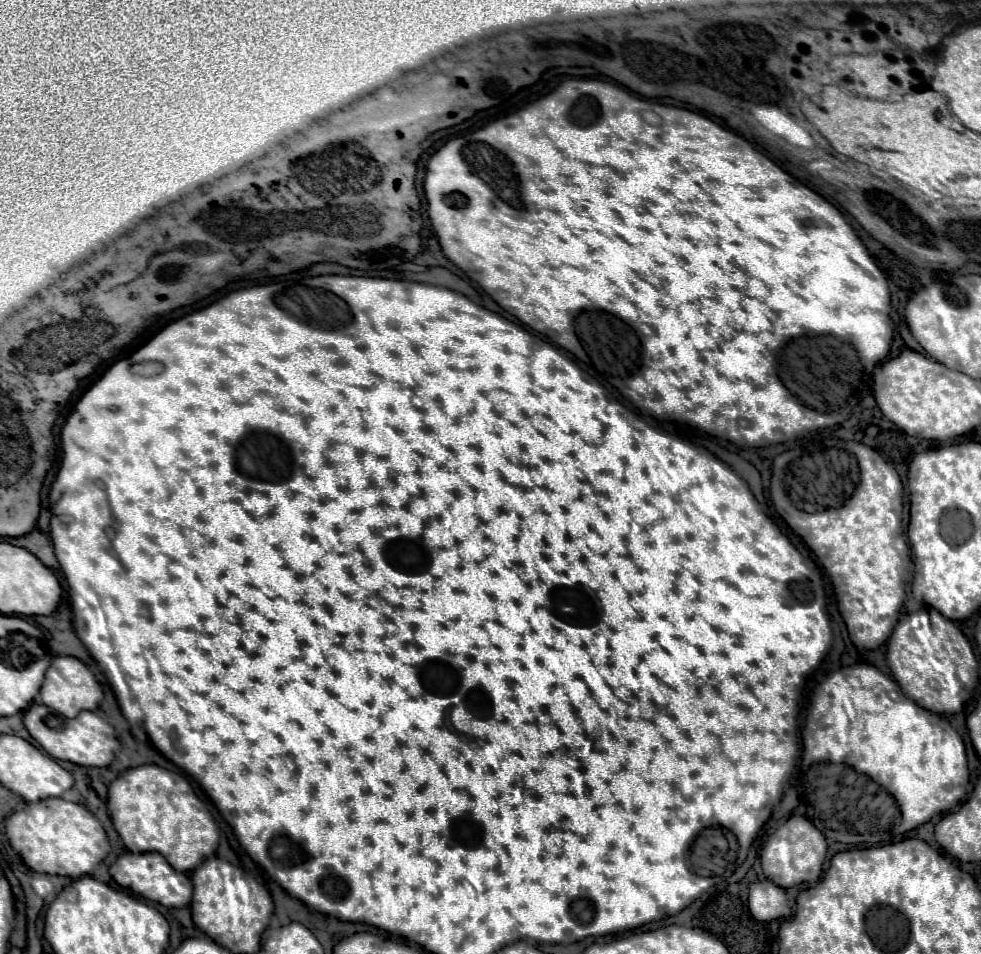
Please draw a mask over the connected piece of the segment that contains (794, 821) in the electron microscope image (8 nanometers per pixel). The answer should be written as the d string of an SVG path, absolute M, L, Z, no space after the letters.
M794 815L768 837L760 853L760 863L762 863L764 875L772 883L780 887L792 887L804 881L808 883L818 881L822 873L824 857L826 857L826 837L812 825L812 821L808 821L806 817Z

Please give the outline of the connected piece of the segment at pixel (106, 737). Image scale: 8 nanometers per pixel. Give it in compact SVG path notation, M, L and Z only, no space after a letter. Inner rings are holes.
M32 703L24 711L24 727L50 757L84 767L108 767L118 749L118 739L112 725L92 711L82 711L74 719L66 719L42 703Z

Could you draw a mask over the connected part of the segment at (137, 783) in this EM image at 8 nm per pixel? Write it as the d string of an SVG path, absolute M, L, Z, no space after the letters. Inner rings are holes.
M140 765L134 769L128 769L124 775L114 779L108 787L108 813L112 817L112 823L124 841L124 845L132 853L146 853L156 851L166 857L166 861L182 873L194 871L206 857L212 857L218 849L218 827L214 819L210 817L206 805L196 797L188 781L180 775L174 775L158 765Z

